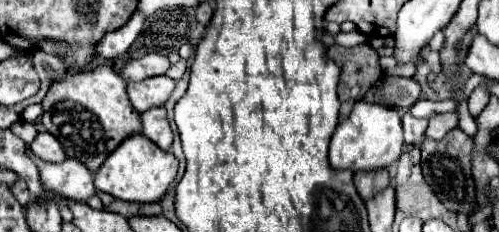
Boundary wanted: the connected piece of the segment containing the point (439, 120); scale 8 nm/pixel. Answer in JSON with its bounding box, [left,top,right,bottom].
[412,111,458,146]

